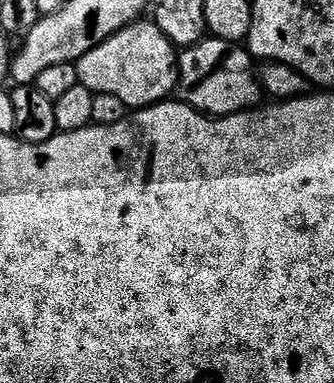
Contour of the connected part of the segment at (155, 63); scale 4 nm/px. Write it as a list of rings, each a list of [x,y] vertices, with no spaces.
[[[138,21],[130,23],[121,31],[116,31],[98,42],[84,52],[81,58],[76,60],[77,82],[87,89],[91,89],[94,95],[111,93],[123,101],[130,109],[149,109],[154,103],[168,100],[177,90],[177,72],[179,70],[179,55],[167,36],[157,28],[156,22]]]

